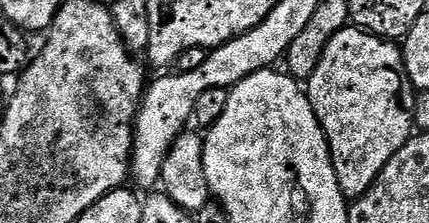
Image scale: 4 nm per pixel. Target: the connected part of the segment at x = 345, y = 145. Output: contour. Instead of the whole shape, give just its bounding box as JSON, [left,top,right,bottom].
[307,28,411,199]

